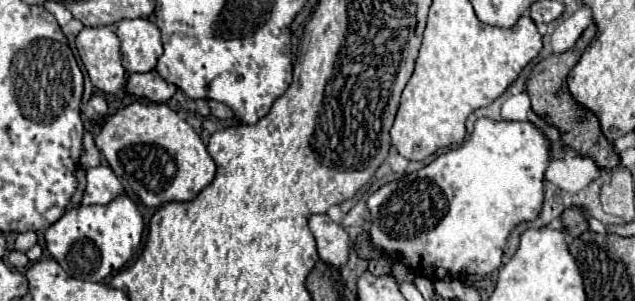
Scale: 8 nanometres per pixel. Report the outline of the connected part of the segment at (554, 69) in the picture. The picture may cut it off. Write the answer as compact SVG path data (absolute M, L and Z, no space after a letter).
M591 24L583 34L581 38L575 42L575 46L563 54L551 54L549 58L541 60L533 70L531 74L527 76L527 82L525 82L525 92L529 94L531 98L531 110L537 114L537 116L543 116L545 122L549 126L555 126L561 134L561 142L567 150L573 150L575 154L579 156L585 156L585 158L591 158L595 162L597 168L601 170L613 170L617 164L619 164L619 156L613 152L611 144L605 140L605 136L601 134L599 130L599 122L597 118L587 112L585 108L581 108L579 104L573 102L569 90L567 90L567 74L571 72L571 68L579 62L581 54L585 52L585 48L589 46L589 42L593 40L595 36L595 24Z

